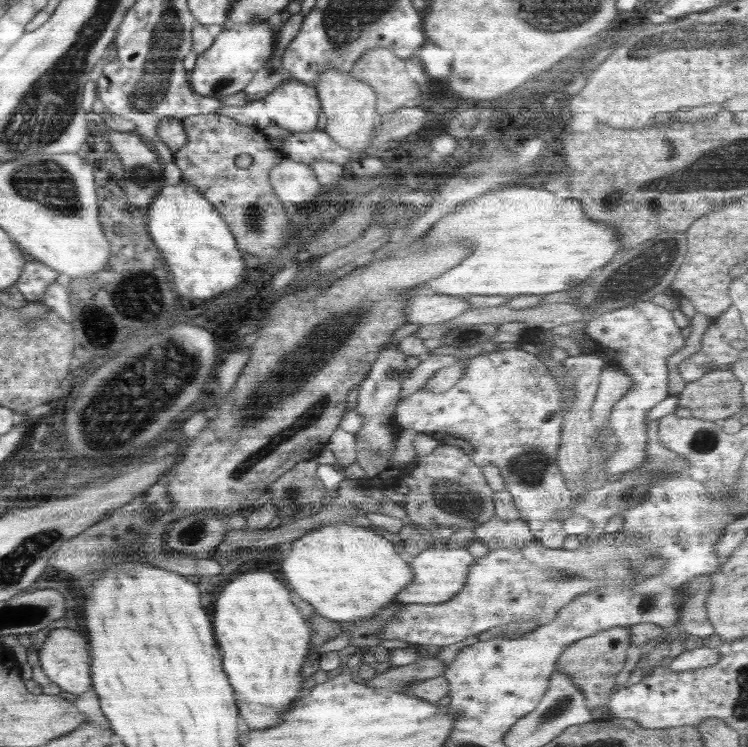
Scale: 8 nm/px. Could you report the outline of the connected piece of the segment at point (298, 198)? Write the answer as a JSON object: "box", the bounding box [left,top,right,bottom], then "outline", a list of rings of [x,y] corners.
{"box":[269,160,320,210],"outline":[[[282,160],[270,170],[269,176],[275,195],[290,209],[302,210],[304,204],[309,204],[306,202],[313,201],[320,192],[314,171],[304,163]]]}

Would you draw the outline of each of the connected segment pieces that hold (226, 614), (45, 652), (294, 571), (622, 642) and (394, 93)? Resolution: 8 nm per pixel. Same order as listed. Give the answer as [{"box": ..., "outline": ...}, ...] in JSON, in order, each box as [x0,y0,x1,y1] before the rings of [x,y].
[{"box":[213,569,312,730],"outline":[[[272,569],[248,570],[232,578],[214,606],[213,634],[224,658],[223,669],[250,730],[278,724],[280,714],[298,700],[304,682],[300,667],[310,655],[312,642],[306,616],[292,603],[290,589],[282,586]]]},{"box":[37,628,92,696],"outline":[[[58,628],[52,630],[42,648],[37,650],[40,666],[44,674],[52,680],[61,691],[80,696],[85,692],[92,690],[91,666],[92,666],[92,648],[89,644],[89,638],[70,630],[70,628]]]},{"box":[278,521,413,627],"outline":[[[352,521],[323,524],[293,540],[284,548],[286,548],[284,550],[286,558],[278,567],[290,582],[292,590],[302,600],[306,600],[320,617],[344,622],[347,627],[354,626],[360,620],[370,620],[380,610],[386,610],[386,606],[390,606],[397,594],[402,592],[413,579],[409,560],[394,551],[392,542],[378,535],[374,530],[354,524]]]},{"box":[555,627,632,710],"outline":[[[630,627],[608,628],[608,630],[602,630],[594,636],[588,636],[578,642],[568,644],[568,648],[560,654],[560,658],[556,662],[555,671],[566,672],[572,679],[572,683],[576,683],[576,687],[582,690],[587,707],[594,710],[606,706],[611,701],[617,675],[625,667],[627,652],[630,648],[632,648]]]},{"box":[351,49,420,116],"outline":[[[372,49],[364,53],[352,67],[351,75],[367,82],[374,89],[377,111],[380,116],[394,113],[395,110],[408,106],[410,100],[420,94],[419,86],[416,86],[417,83],[410,78],[410,74],[406,71],[405,61],[388,49]]]}]

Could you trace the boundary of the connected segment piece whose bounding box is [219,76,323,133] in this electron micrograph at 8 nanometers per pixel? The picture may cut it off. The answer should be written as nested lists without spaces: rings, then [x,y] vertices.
[[[292,76],[288,80],[280,78],[279,85],[262,99],[256,98],[251,103],[243,106],[226,105],[219,108],[219,113],[222,116],[229,116],[241,125],[251,126],[259,130],[266,126],[280,126],[280,128],[289,129],[292,133],[315,130],[322,111],[315,87],[304,84]]]

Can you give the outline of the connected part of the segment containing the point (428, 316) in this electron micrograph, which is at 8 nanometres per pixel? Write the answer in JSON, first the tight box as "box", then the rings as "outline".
{"box":[403,292,472,324],"outline":[[[426,292],[425,295],[410,298],[403,308],[403,314],[410,324],[442,323],[472,309],[464,298]]]}

